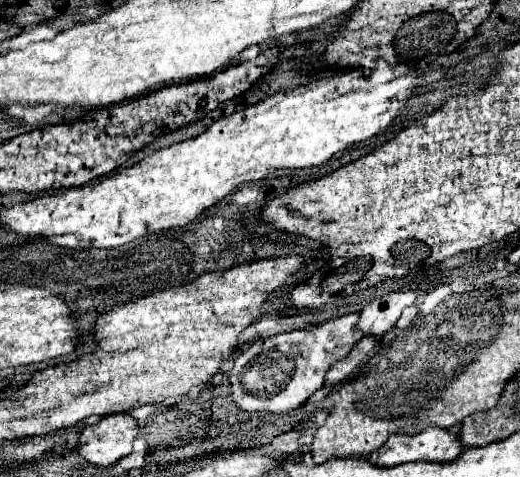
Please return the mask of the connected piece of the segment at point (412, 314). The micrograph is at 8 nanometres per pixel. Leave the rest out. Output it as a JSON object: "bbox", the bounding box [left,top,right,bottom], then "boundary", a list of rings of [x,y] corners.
{"bbox":[396,305,418,329],"boundary":[[[415,305],[406,307],[398,321],[396,322],[396,327],[399,329],[406,329],[418,316],[418,308]]]}

